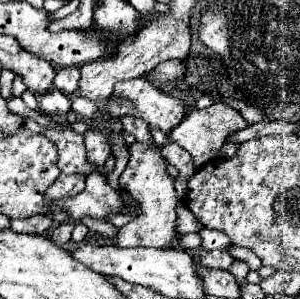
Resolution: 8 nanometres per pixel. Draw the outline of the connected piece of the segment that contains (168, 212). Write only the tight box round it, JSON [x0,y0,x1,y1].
[118,143,176,249]

